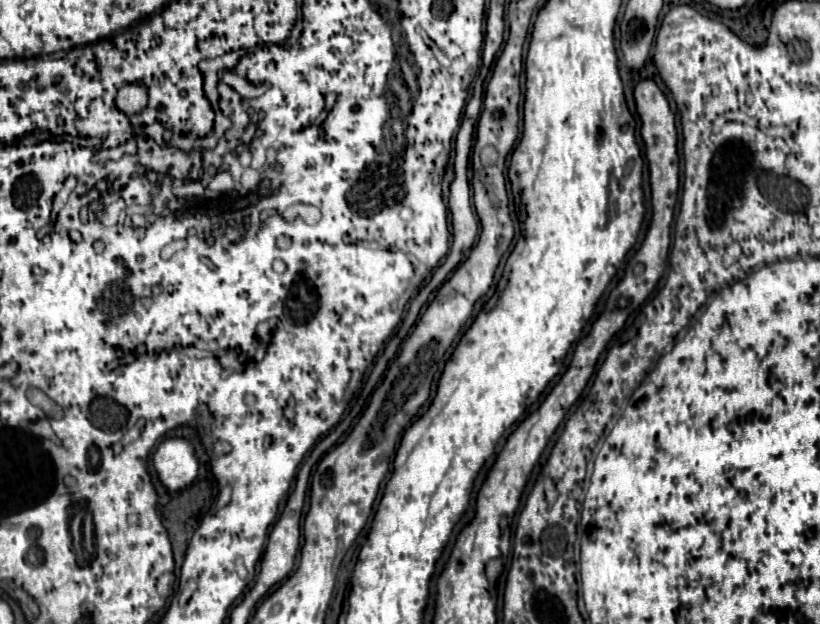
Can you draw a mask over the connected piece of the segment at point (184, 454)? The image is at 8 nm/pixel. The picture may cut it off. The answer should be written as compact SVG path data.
M168 438L160 442L152 456L152 464L158 480L172 492L186 488L198 474L194 448L184 438Z

